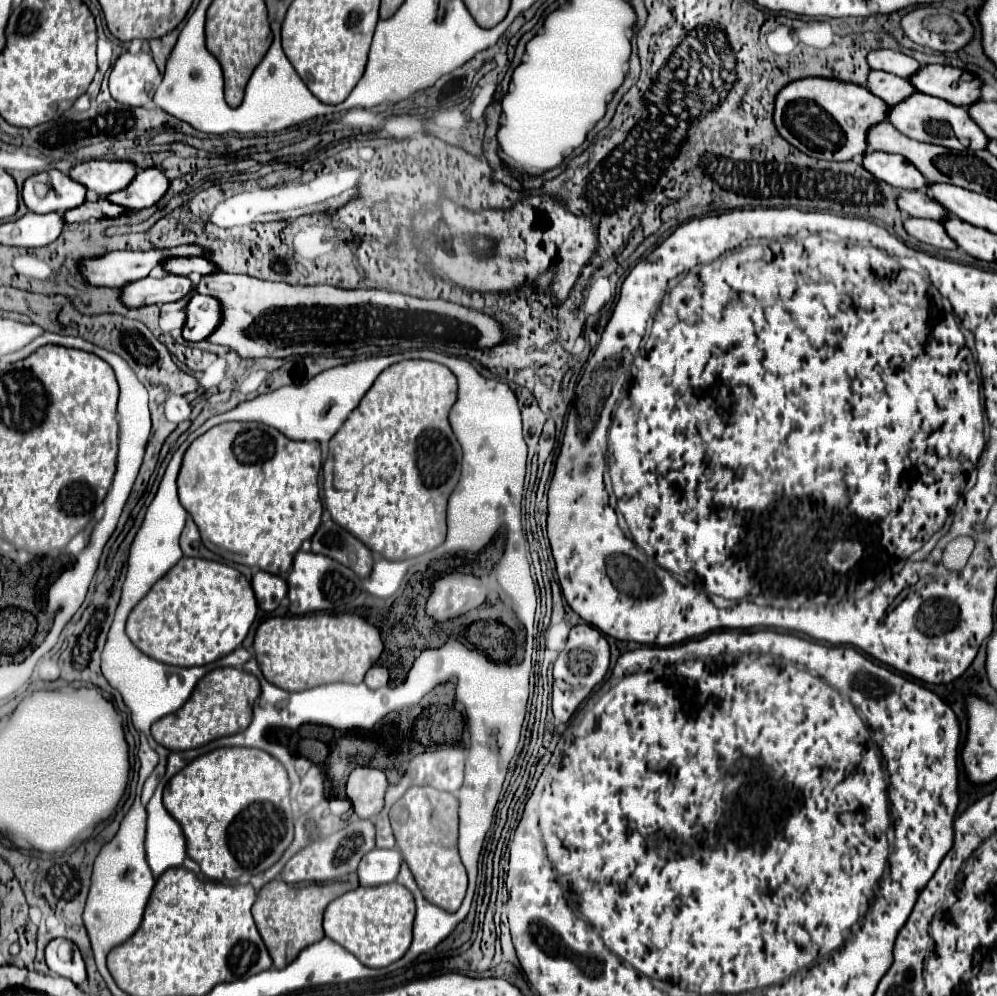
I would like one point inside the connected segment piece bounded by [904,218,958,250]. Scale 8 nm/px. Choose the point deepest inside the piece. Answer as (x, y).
(928, 231)

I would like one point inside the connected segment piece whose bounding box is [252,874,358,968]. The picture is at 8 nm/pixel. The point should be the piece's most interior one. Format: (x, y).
(288, 918)

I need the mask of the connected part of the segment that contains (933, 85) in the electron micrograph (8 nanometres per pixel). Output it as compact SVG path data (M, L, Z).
M928 64L910 76L910 84L922 94L944 98L956 106L970 106L980 100L980 80L966 70Z

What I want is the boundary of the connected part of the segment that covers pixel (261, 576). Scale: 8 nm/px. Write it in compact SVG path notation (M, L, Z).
M258 570L258 572L252 576L252 588L254 588L256 600L258 600L258 608L264 610L264 612L276 610L278 604L280 604L280 600L282 600L282 598L286 596L286 592L288 592L286 580L282 580L282 578L276 576L276 574L264 572L264 570Z

